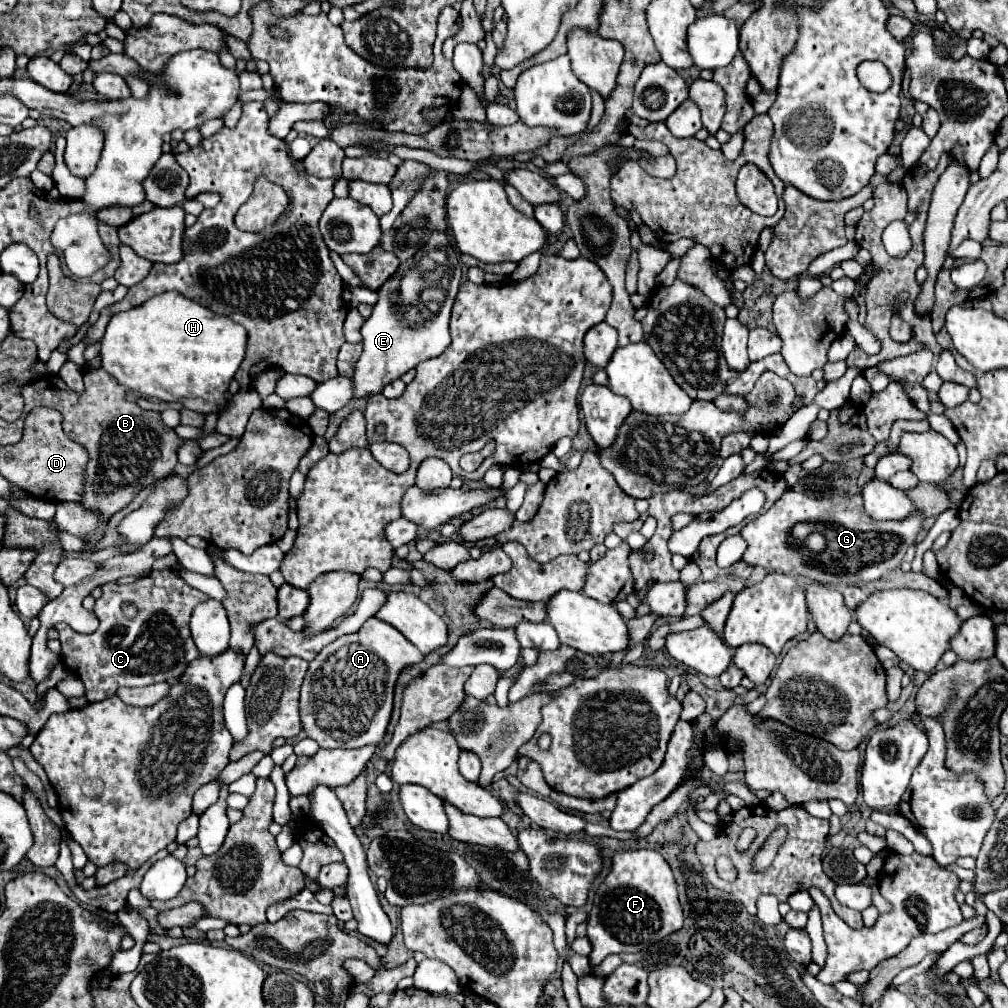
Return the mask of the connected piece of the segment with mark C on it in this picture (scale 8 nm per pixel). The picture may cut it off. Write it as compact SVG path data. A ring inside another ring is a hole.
M171 569L153 571L129 585L105 583L103 595L93 607L99 617L99 629L95 633L77 633L67 623L55 625L63 645L61 659L83 681L85 697L91 703L115 695L119 687L145 687L159 681L175 681L199 655L189 635L189 619L193 607L207 599L205 593L189 587ZM123 601L133 601L139 607L135 619L127 619L121 613Z

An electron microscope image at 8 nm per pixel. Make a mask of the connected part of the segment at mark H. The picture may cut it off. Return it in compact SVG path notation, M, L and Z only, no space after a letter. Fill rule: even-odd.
M173 291L157 295L131 311L115 313L105 329L99 357L101 367L123 387L143 395L155 395L163 401L179 401L185 408L199 413L211 413L227 403L223 393L243 361L245 341L247 333L241 325Z

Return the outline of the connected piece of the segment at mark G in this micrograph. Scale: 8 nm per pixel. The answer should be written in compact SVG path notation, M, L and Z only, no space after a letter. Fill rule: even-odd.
M785 491L771 509L757 515L741 529L741 537L747 541L747 551L741 561L837 587L875 581L885 571L899 567L907 547L915 543L923 521L925 515L921 511L913 511L899 523L875 521L865 513L859 495L815 499L805 493ZM797 523L813 523L815 531L793 551L789 535L791 527Z

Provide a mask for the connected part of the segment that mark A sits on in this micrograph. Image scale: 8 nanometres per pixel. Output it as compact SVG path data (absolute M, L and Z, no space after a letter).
M371 617L367 623L351 633L351 635L341 635L319 655L309 663L307 675L301 685L301 699L299 699L299 709L301 709L301 723L303 731L307 737L315 739L319 747L343 747L343 749L359 749L365 745L377 745L387 729L391 709L393 709L393 687L397 681L397 673L413 663L419 663L423 655L395 629L387 627L387 623Z

